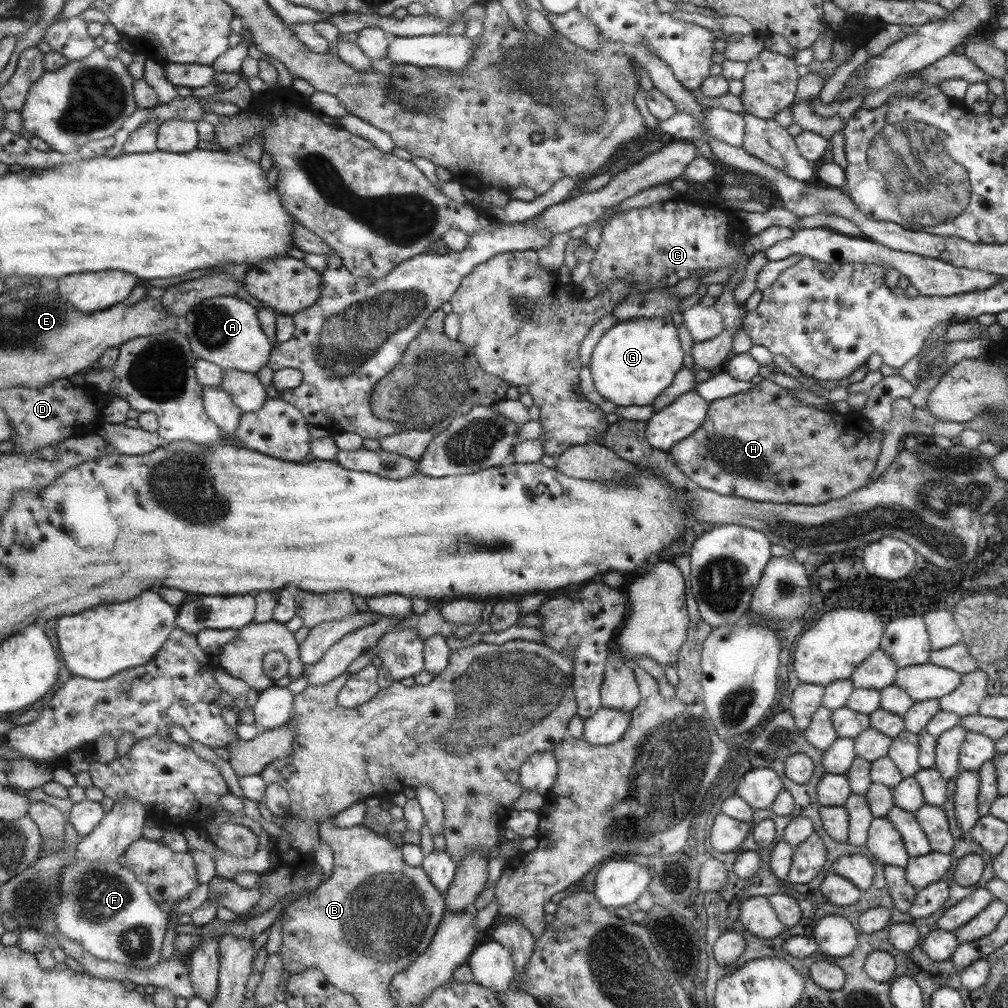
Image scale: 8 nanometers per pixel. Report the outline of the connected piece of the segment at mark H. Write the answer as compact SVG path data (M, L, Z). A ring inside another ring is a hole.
M763 378L745 392L710 402L704 423L691 436L676 442L668 452L676 465L689 476L693 487L755 502L818 505L847 497L870 483L882 437L860 411L851 409L839 413L834 409L814 409L794 397L789 390Z

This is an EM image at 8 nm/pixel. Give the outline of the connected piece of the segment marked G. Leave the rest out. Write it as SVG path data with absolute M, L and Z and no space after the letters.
M633 318L604 331L588 363L598 394L615 406L647 406L672 384L681 370L683 350L670 318Z

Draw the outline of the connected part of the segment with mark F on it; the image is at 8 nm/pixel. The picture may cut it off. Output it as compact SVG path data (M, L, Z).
M73 860L61 871L60 897L61 904L56 908L57 928L67 938L72 938L83 945L86 952L104 961L120 962L142 969L151 969L161 962L163 942L173 917L165 910L161 910L148 886L120 861Z

